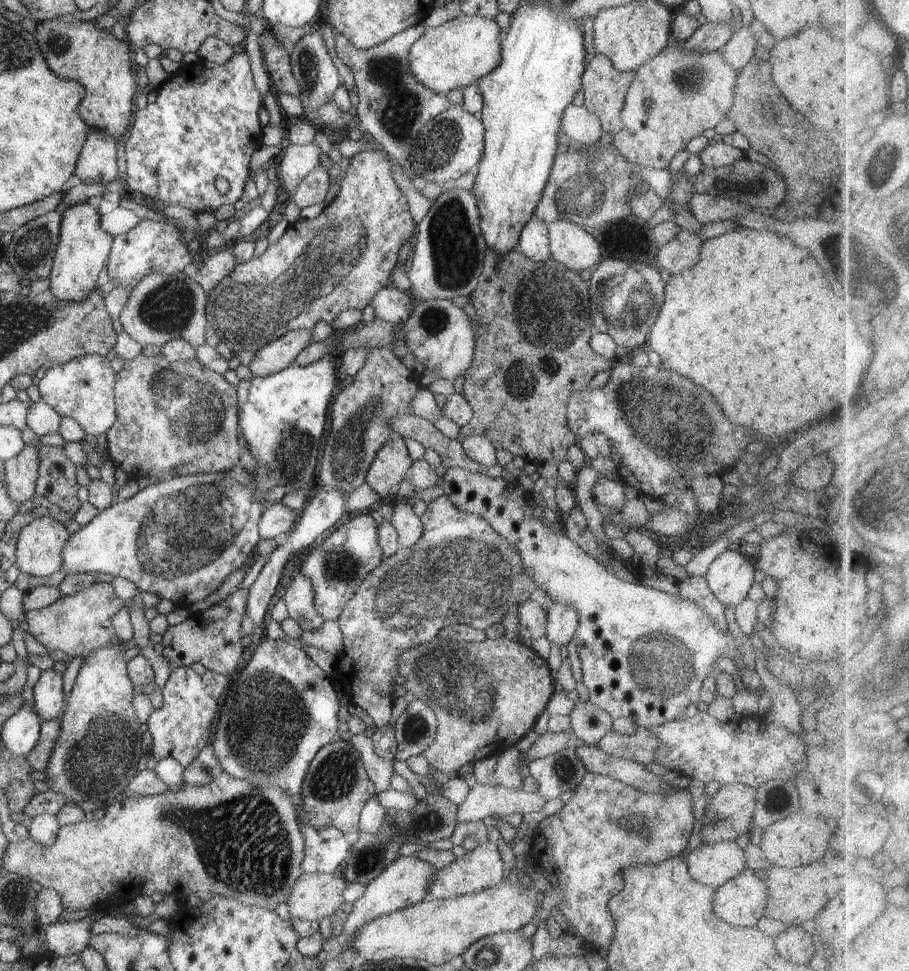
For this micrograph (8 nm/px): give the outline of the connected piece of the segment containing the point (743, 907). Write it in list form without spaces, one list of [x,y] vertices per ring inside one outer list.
[[[746,868],[715,889],[713,911],[728,924],[754,927],[764,915],[768,893],[762,877]]]

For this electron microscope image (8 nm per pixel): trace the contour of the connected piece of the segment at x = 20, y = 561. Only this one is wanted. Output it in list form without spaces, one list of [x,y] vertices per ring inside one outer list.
[[[50,515],[36,517],[20,530],[15,564],[22,573],[48,578],[63,566],[62,551],[71,533]]]

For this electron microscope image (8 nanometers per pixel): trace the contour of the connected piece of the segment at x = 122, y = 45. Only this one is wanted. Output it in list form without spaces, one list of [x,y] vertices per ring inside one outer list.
[[[73,16],[69,18],[53,18],[37,24],[37,38],[40,50],[46,59],[47,65],[54,74],[60,78],[76,81],[84,87],[85,95],[79,106],[82,120],[92,129],[102,129],[117,140],[124,140],[133,125],[134,112],[139,104],[138,91],[140,87],[134,79],[130,50],[132,47],[126,40],[119,40],[110,33],[110,30],[101,29],[94,21],[79,21]]]

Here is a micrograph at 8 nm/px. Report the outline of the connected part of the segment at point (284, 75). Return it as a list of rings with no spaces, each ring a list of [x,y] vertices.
[[[266,30],[260,38],[263,64],[272,80],[272,88],[278,93],[286,92],[292,96],[299,96],[302,92],[294,78],[289,58],[290,49],[278,42],[270,30]]]

